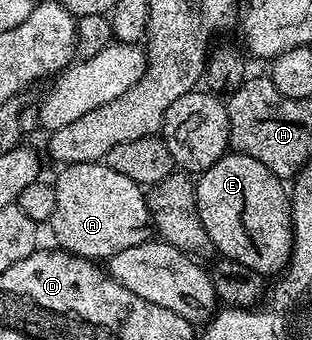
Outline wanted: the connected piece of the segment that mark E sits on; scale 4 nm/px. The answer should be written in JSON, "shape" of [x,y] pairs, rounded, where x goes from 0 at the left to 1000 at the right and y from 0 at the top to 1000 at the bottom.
{"shape":[[[731,444],[715,453],[715,465],[696,479],[683,479],[683,491],[651,500],[635,512],[625,532],[625,618],[631,632],[644,644],[644,668],[657,668],[657,679],[670,691],[676,721],[683,732],[702,741],[705,759],[731,756],[747,762],[760,774],[785,774],[785,785],[798,785],[811,797],[840,803],[846,809],[894,809],[920,788],[920,771],[933,762],[933,732],[946,721],[946,682],[939,679],[939,644],[933,641],[933,582],[923,559],[907,559],[910,535],[888,515],[875,515],[875,503],[862,503],[862,491],[849,491],[849,479],[824,479],[824,468],[811,468],[798,456],[782,450],[756,450],[750,444]]]}

